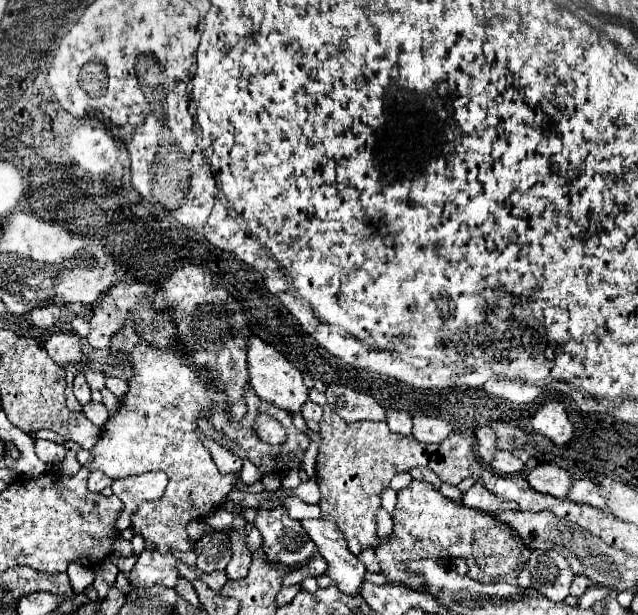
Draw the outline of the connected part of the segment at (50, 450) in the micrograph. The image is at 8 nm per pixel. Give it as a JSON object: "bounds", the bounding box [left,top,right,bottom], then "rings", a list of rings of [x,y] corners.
{"bounds":[35,440,65,464],"rings":[[[35,440],[35,452],[41,462],[45,464],[57,464],[65,458],[65,448],[61,444],[49,442],[49,440]]]}

